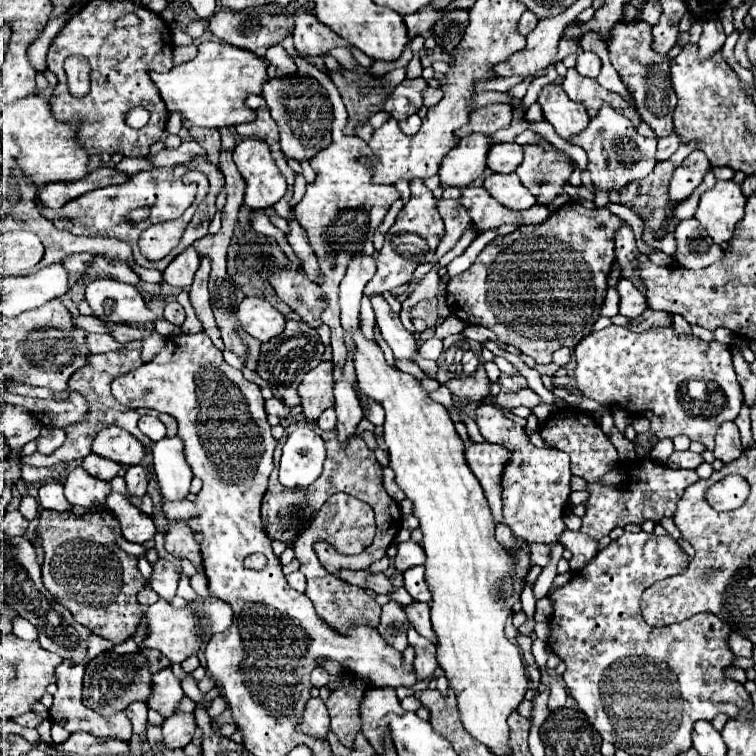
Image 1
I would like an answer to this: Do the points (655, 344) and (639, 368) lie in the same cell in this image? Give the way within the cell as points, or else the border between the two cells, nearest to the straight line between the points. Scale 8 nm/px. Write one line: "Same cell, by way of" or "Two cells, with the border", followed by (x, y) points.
Same cell, by way of (660, 354)

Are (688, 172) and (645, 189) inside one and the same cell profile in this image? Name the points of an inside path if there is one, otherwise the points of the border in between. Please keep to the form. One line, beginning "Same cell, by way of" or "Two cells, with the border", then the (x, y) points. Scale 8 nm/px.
Two cells, with the border (676, 204), (669, 195), (669, 185), (672, 181), (672, 176), (680, 167), (680, 164), (697, 149)

